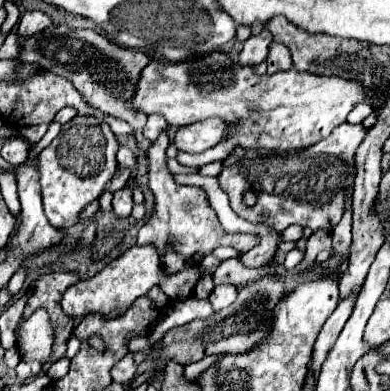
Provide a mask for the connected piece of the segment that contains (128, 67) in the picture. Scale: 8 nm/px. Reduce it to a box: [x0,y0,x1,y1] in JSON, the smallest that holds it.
[19,25,151,151]

